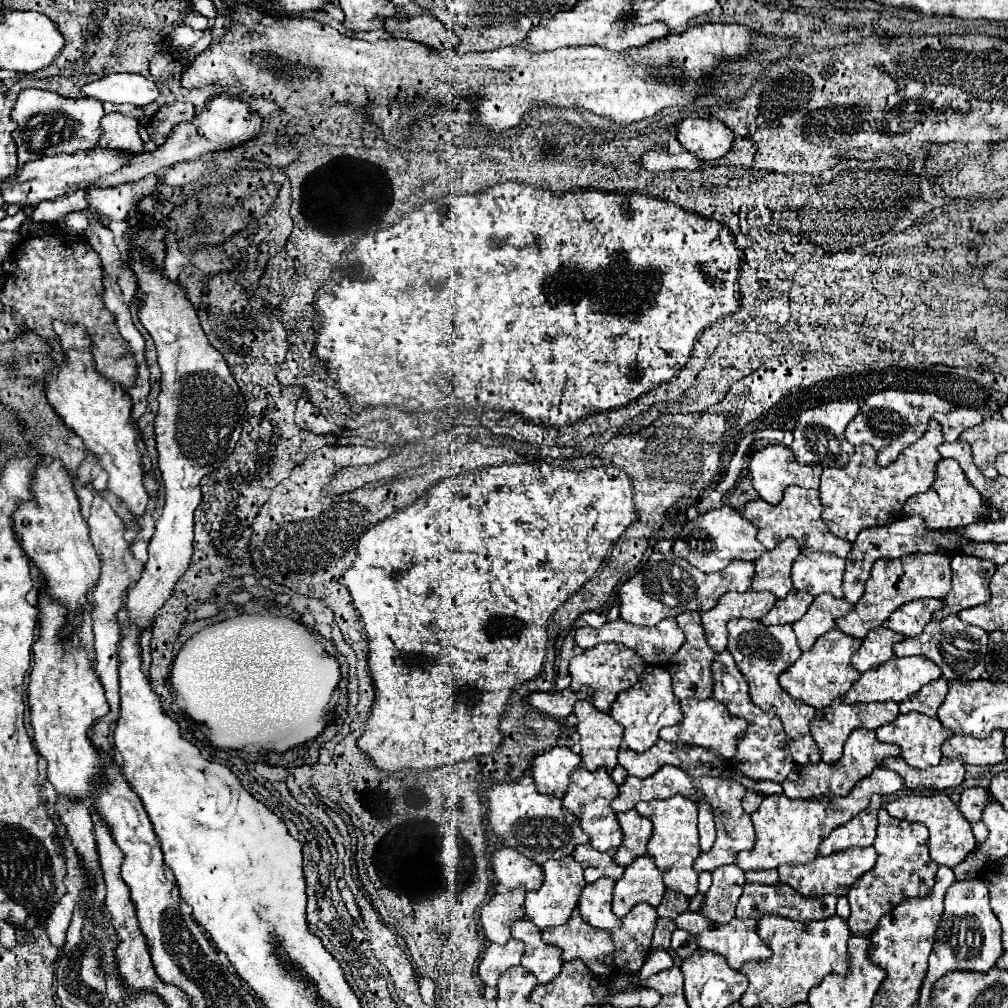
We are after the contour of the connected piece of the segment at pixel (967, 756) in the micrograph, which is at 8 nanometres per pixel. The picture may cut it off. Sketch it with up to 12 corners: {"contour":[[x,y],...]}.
{"contour":[[1004,731],[986,739],[952,735],[942,753],[968,765],[996,765],[1006,759]]}

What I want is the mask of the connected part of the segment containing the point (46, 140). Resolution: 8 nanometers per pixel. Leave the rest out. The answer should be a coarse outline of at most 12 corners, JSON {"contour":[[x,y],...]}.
{"contour":[[42,89],[12,107],[18,167],[92,149],[104,107]]}

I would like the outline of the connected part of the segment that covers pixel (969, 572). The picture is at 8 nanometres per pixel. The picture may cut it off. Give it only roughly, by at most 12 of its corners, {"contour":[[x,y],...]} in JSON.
{"contour":[[952,557],[952,589],[934,613],[944,619],[990,599],[992,561]]}

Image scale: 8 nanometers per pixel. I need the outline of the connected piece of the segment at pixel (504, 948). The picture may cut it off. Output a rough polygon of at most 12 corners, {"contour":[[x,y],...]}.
{"contour":[[524,943],[488,945],[478,965],[480,979],[496,987],[498,977],[520,965]]}

